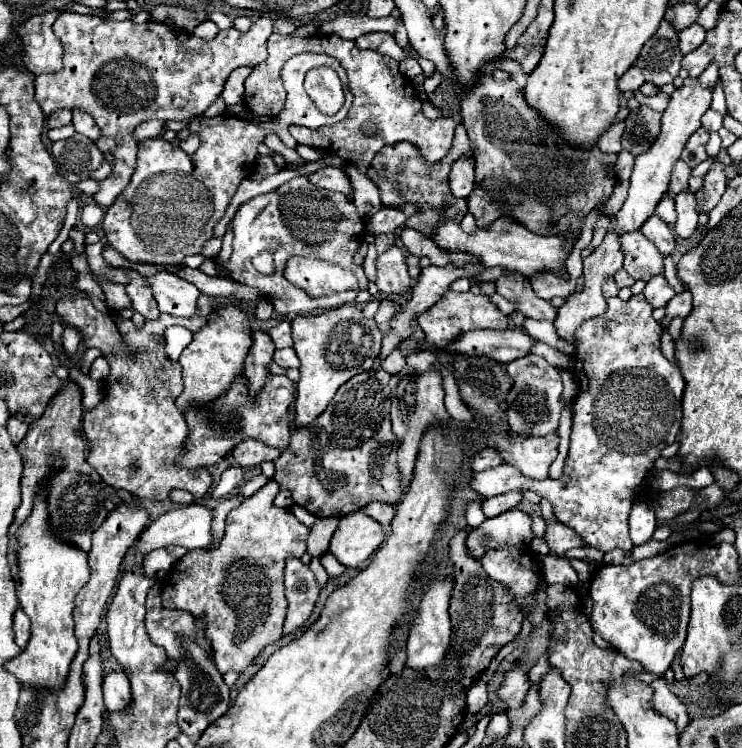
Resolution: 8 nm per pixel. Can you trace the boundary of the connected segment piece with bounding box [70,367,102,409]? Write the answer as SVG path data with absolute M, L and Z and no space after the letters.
M72 367L70 369L70 379L76 381L80 387L82 387L82 403L84 403L84 409L94 409L100 401L102 401L102 389L100 389L100 383L92 381L88 375L84 375L80 369Z

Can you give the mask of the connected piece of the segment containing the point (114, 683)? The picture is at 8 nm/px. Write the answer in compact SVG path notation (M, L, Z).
M108 673L104 677L104 705L108 711L124 711L132 703L130 681L124 673Z

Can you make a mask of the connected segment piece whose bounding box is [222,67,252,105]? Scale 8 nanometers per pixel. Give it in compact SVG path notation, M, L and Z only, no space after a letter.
M240 67L236 69L228 79L226 79L226 87L224 87L224 101L226 105L236 105L242 103L242 95L244 95L244 81L246 77L252 73L252 67Z

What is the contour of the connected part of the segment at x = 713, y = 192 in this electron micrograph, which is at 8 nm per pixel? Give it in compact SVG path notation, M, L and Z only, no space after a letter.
M712 163L710 171L704 175L704 185L702 185L702 191L706 195L704 201L698 201L696 203L696 213L708 213L716 207L716 203L720 201L724 189L726 189L726 175L724 175L724 165L720 163Z

